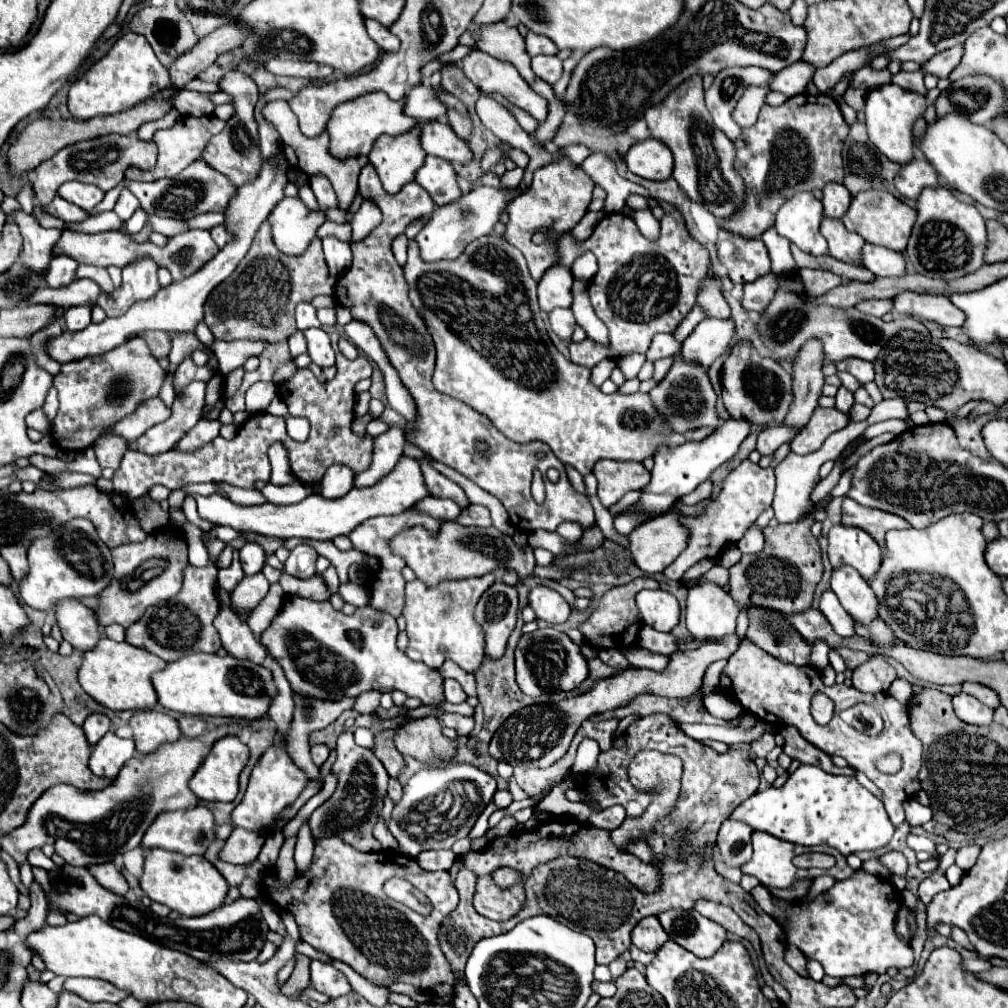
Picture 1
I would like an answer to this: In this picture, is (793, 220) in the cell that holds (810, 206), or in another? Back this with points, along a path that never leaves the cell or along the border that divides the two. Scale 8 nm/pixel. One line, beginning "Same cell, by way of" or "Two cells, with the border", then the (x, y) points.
Same cell, by way of (801, 213)

